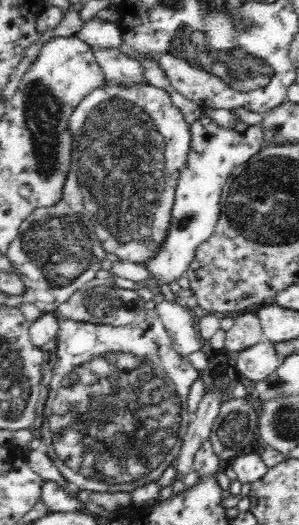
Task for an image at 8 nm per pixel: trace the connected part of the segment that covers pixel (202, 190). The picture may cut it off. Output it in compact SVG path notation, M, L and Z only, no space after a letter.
M203 115L190 127L191 146L186 165L177 181L171 229L162 251L150 263L146 263L146 268L158 277L158 280L167 284L184 275L196 247L213 235L221 215L221 195L226 181L236 168L246 164L250 157L260 152L260 146L264 145L260 125L249 128L244 135L240 135L235 130L218 127Z

